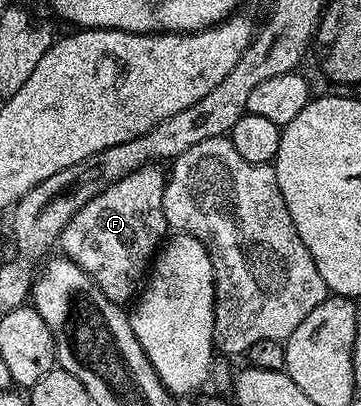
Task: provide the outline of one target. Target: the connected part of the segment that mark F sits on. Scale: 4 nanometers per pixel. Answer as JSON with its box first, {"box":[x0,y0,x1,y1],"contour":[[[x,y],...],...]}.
{"box":[58,166,169,305],"contour":[[[159,166],[140,167],[122,177],[122,181],[111,183],[102,194],[74,213],[58,240],[59,250],[64,250],[61,251],[63,258],[74,261],[110,301],[121,305],[137,294],[165,238],[164,231],[169,230],[164,216],[166,175],[156,167]]]}

